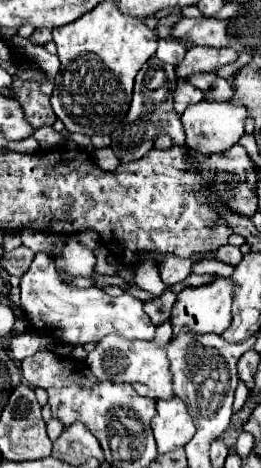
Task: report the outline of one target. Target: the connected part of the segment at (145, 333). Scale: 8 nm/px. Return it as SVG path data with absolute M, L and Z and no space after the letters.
M36 253L28 273L20 279L20 291L22 291L22 309L38 333L46 335L48 339L62 339L76 345L86 343L98 343L106 335L122 335L128 339L152 339L156 333L156 327L152 325L150 317L144 313L142 303L122 293L120 297L106 295L100 287L88 287L78 289L74 285L62 283L58 279L54 257L46 253Z

